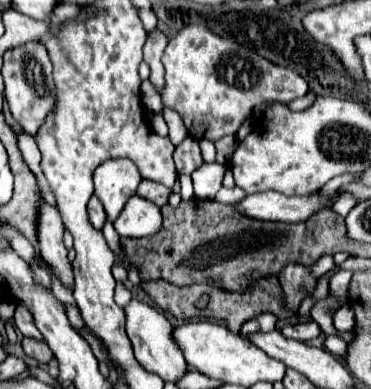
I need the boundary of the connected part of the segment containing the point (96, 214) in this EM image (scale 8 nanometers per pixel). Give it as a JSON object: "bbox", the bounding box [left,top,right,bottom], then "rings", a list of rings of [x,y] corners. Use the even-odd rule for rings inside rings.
{"bbox":[88,195,106,231],"rings":[[[92,195],[90,201],[88,201],[88,217],[90,217],[92,227],[100,231],[104,221],[106,221],[106,213],[104,213],[104,207],[102,207],[102,203],[100,203],[100,199],[96,195]]]}

